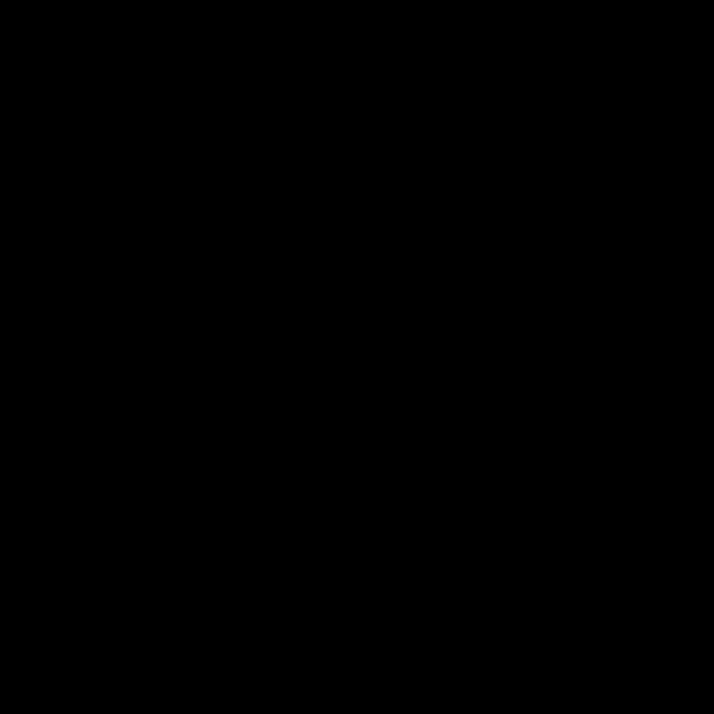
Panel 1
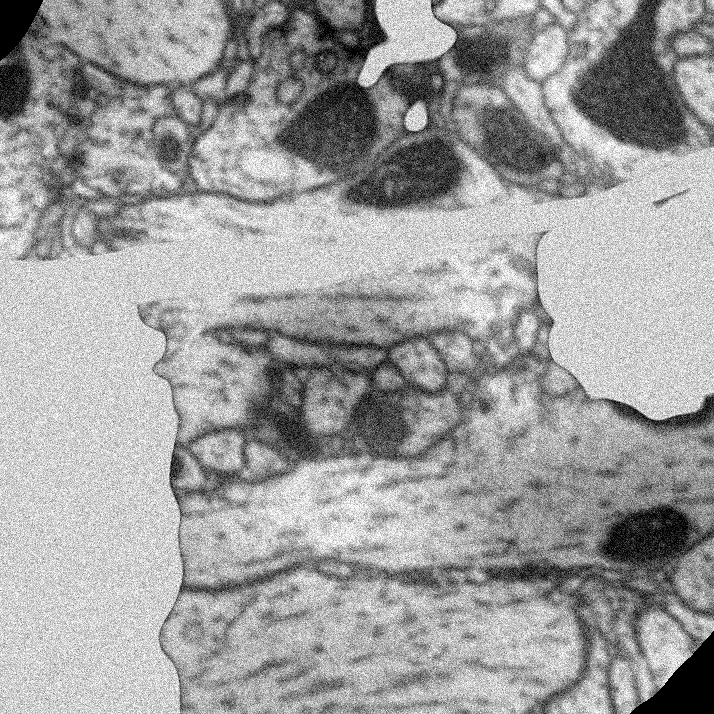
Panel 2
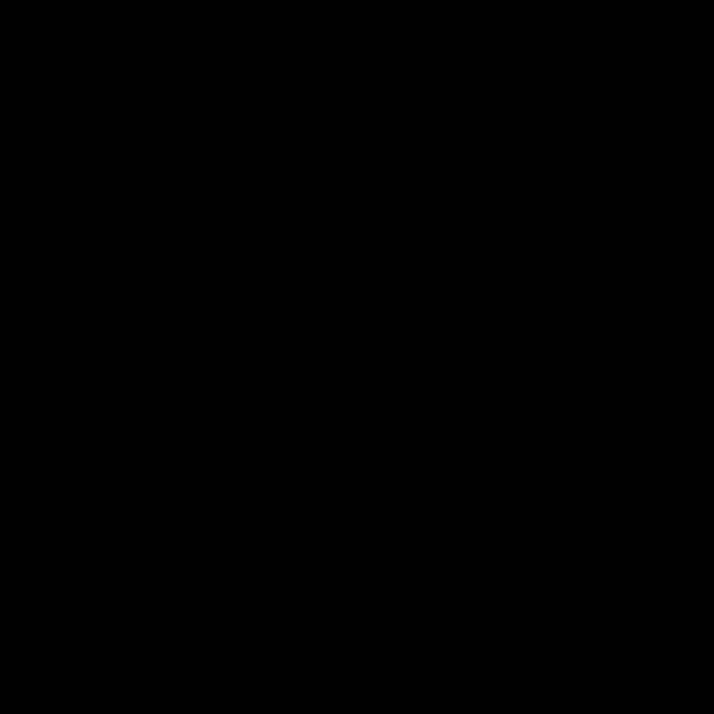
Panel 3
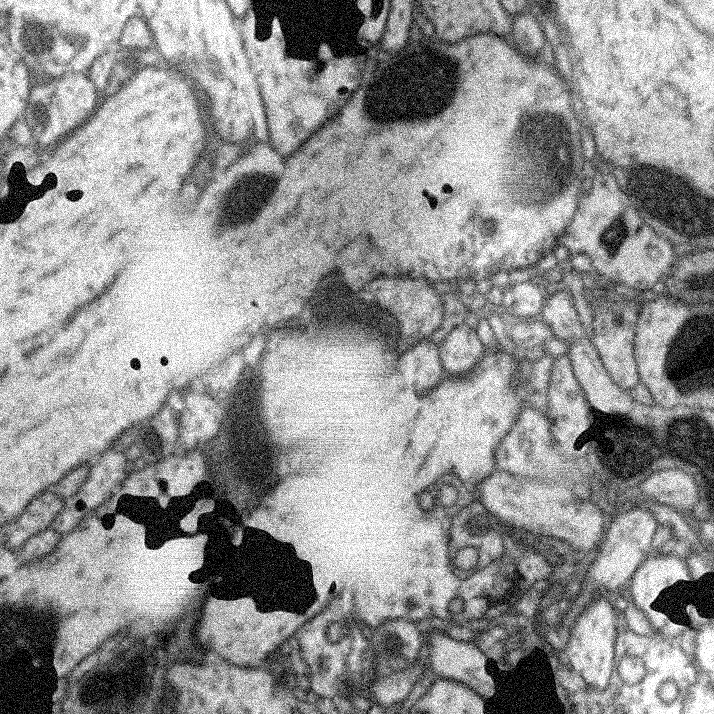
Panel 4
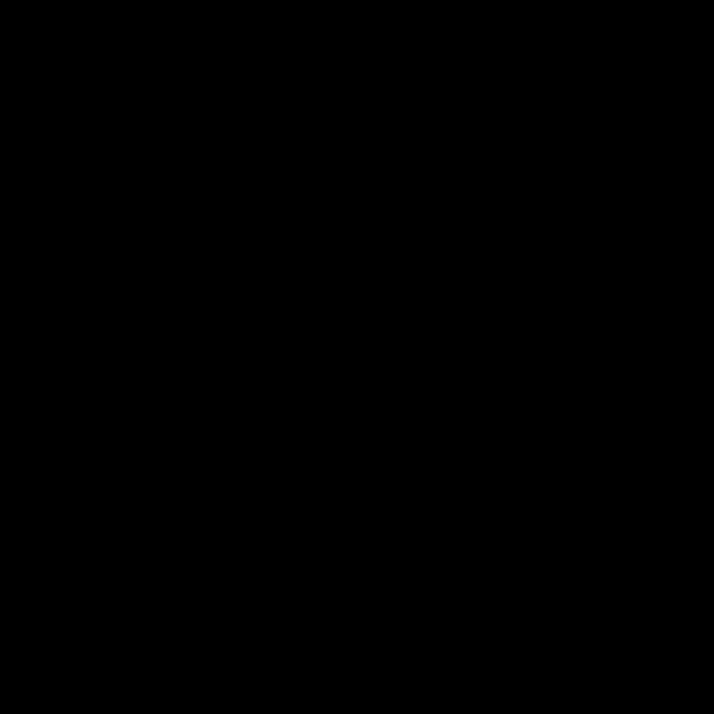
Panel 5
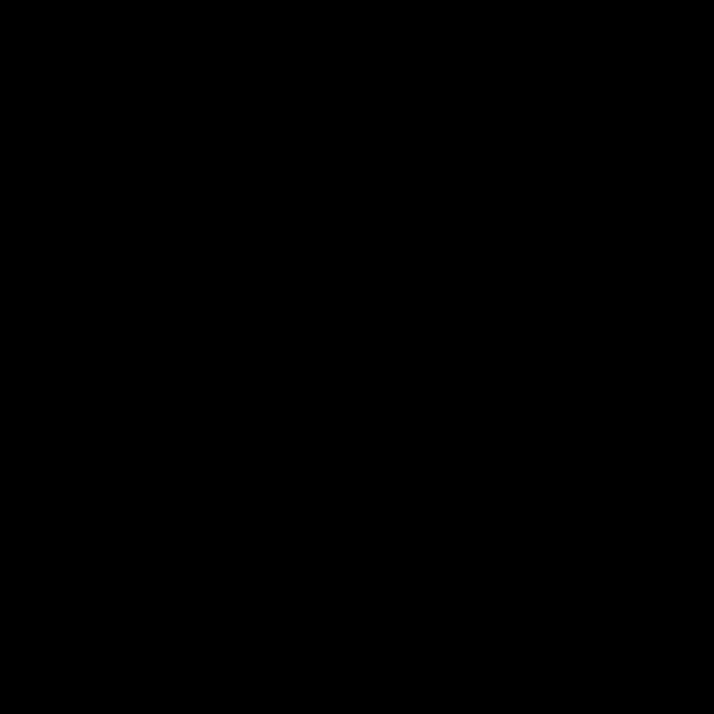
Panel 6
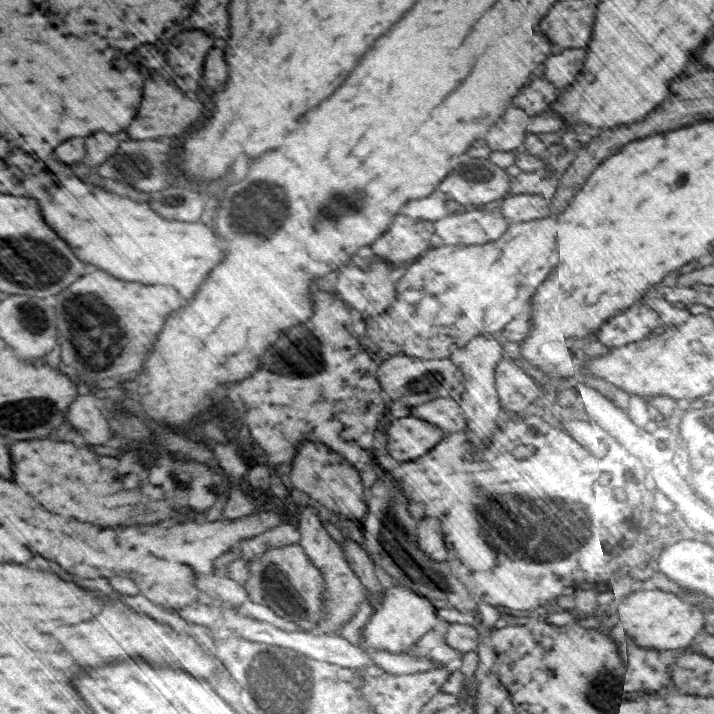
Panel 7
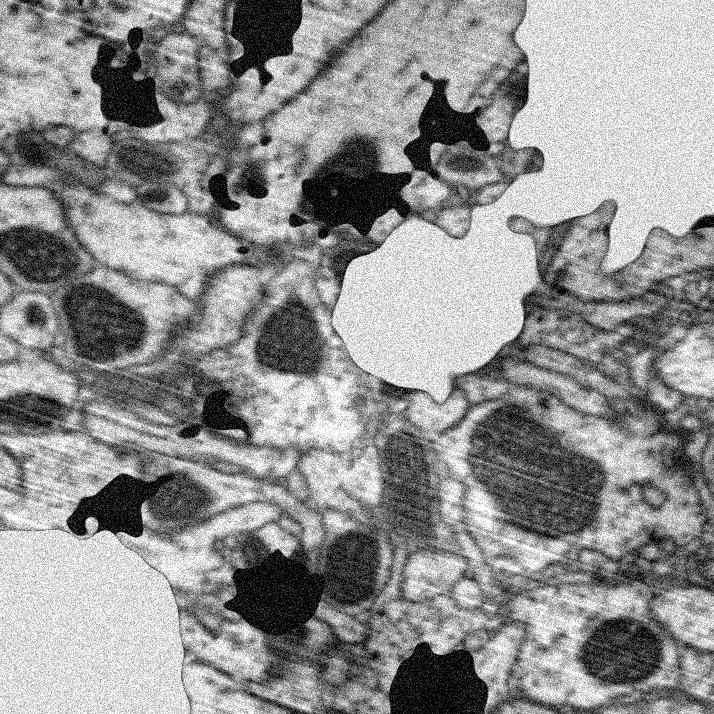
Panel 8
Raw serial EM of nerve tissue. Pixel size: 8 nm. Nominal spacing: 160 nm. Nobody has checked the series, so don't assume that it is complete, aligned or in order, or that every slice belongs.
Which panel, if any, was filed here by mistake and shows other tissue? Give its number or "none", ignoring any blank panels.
none

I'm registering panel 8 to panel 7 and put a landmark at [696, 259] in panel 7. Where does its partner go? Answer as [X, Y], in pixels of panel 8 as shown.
[709, 266]

